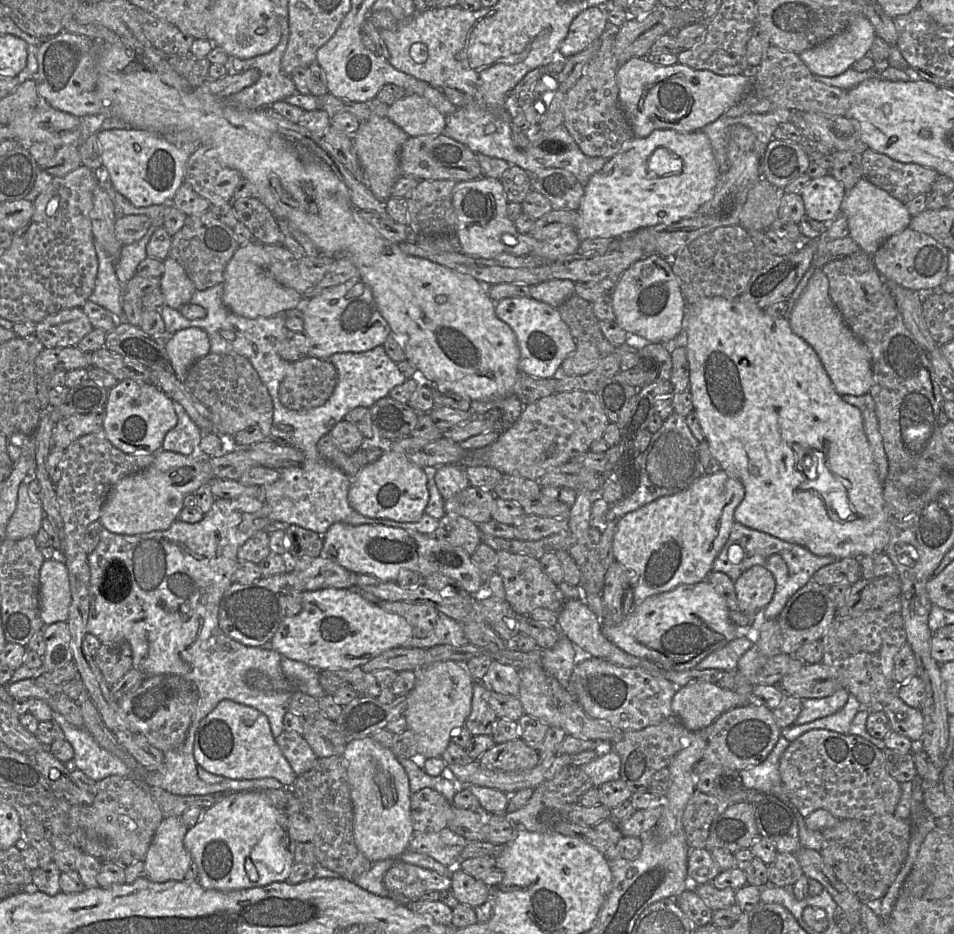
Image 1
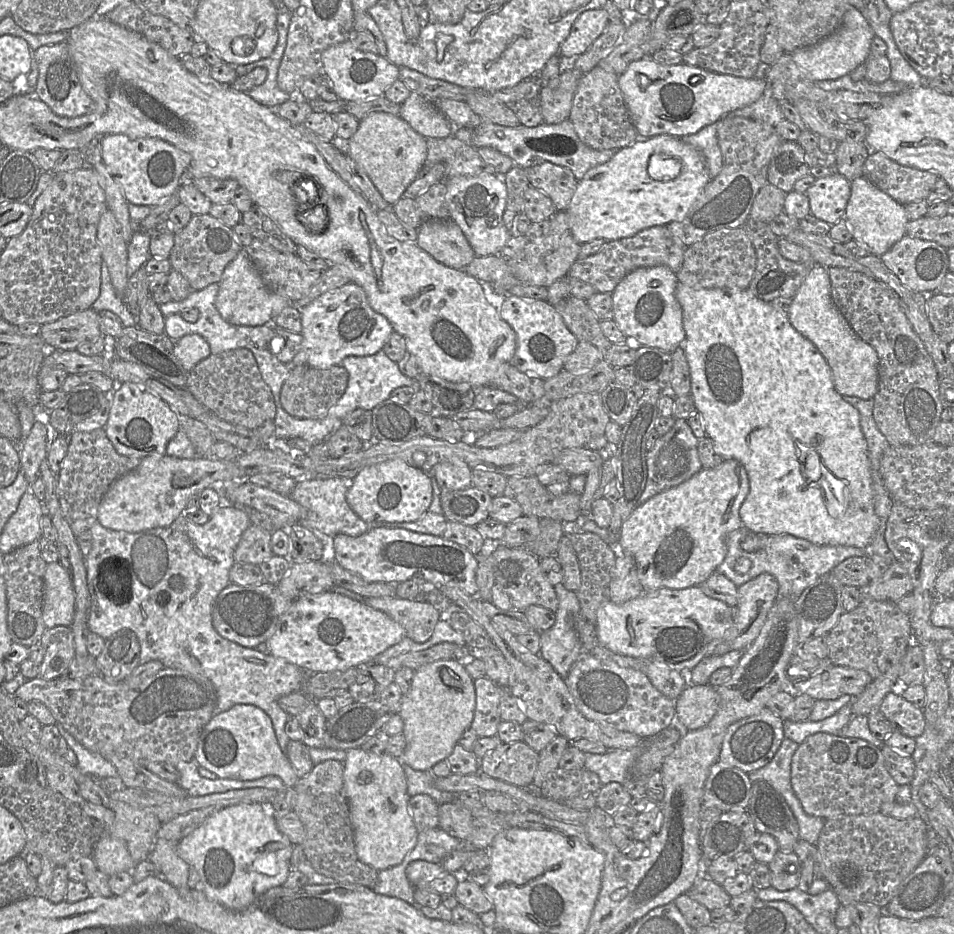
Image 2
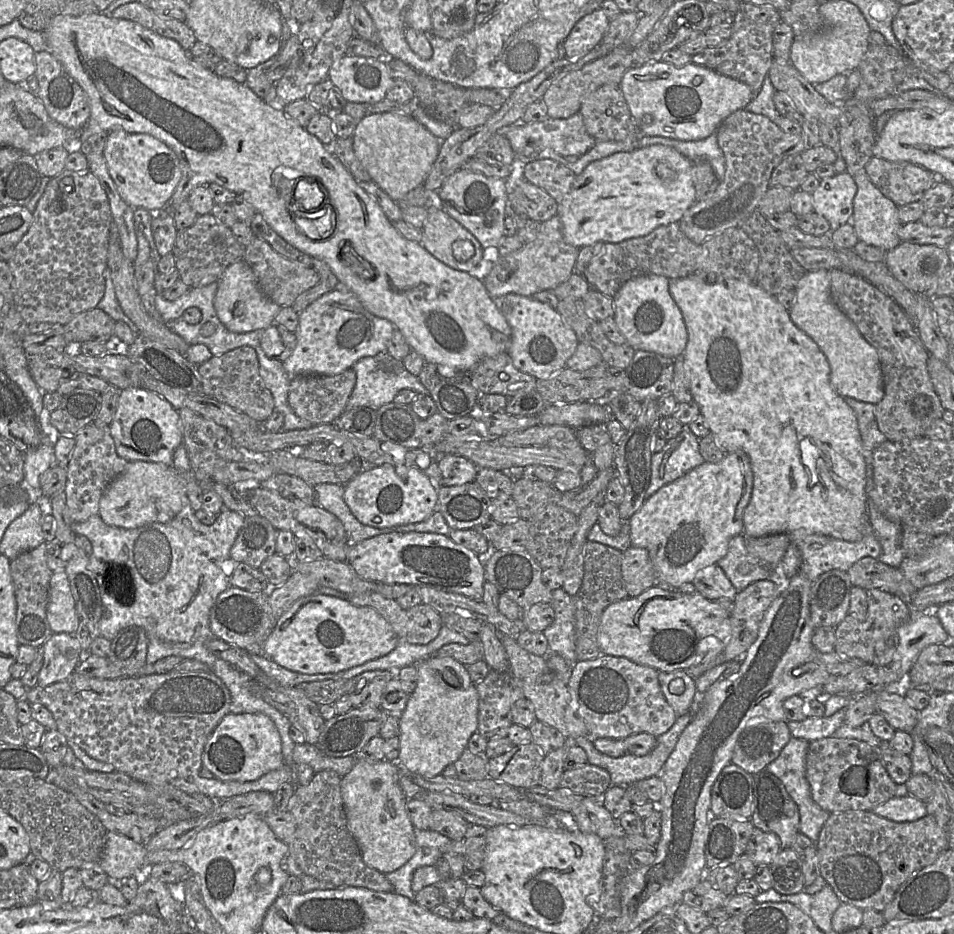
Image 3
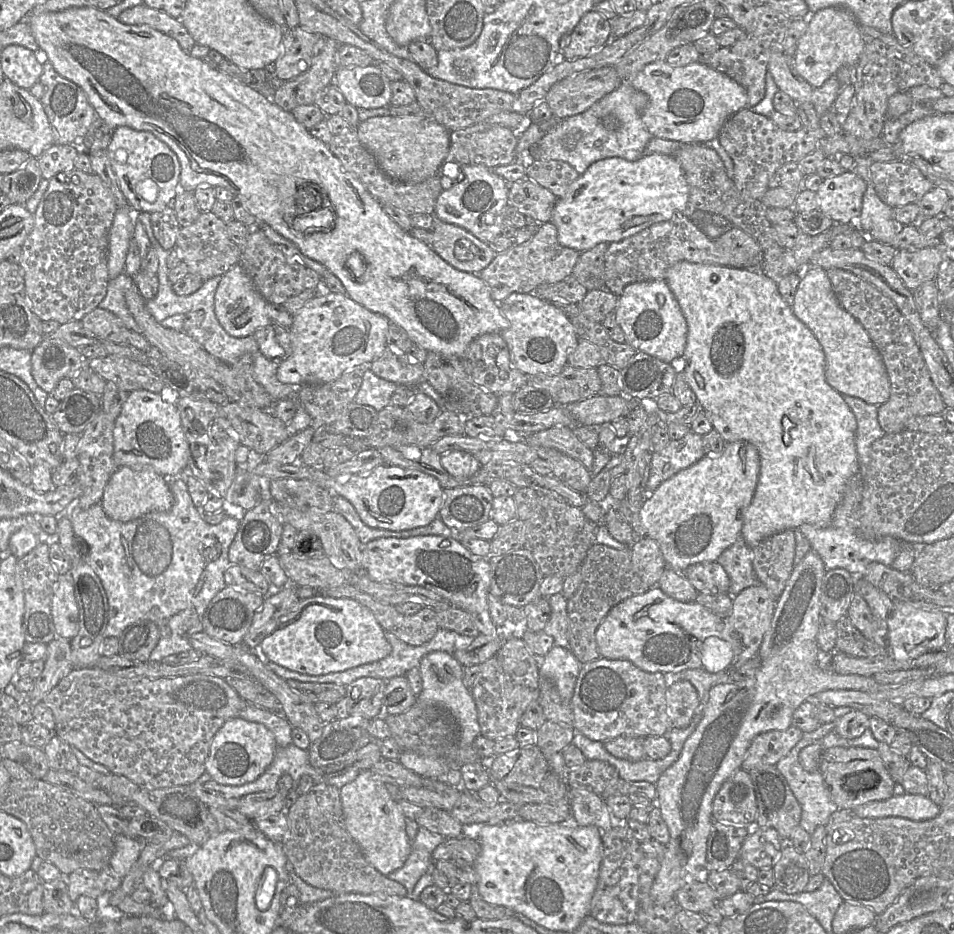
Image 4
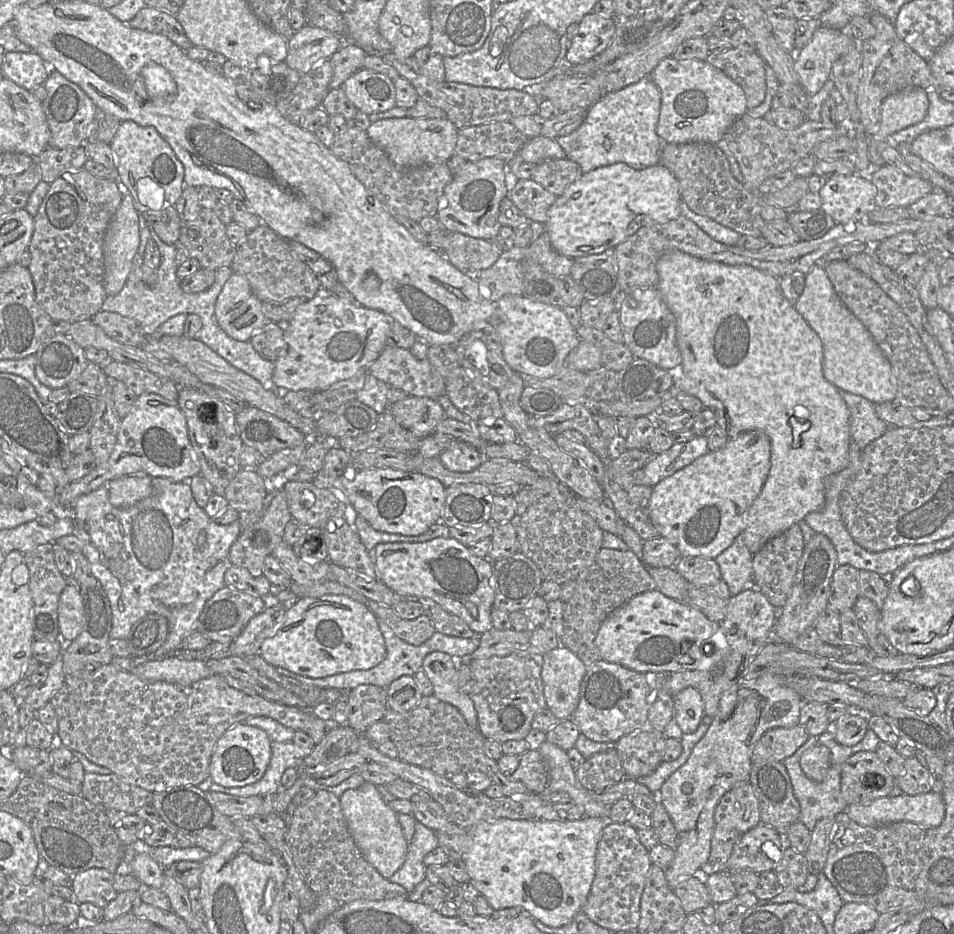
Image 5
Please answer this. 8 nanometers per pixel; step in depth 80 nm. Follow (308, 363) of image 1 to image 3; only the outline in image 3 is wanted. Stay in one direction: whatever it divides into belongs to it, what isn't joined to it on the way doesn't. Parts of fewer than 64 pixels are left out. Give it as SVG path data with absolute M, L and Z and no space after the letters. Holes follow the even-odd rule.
M352 368L333 376L315 374L292 376L289 384L288 403L298 417L308 420L313 426L333 424L344 413L356 379L356 372Z

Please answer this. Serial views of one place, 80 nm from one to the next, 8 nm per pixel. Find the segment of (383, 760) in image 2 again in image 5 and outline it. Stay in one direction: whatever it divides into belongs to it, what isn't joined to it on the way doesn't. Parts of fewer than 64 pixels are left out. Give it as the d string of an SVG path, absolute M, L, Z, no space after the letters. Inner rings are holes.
M364 782L340 796L342 813L349 833L364 859L385 879L389 879L404 864L408 843L399 824L397 813L382 799L377 786Z

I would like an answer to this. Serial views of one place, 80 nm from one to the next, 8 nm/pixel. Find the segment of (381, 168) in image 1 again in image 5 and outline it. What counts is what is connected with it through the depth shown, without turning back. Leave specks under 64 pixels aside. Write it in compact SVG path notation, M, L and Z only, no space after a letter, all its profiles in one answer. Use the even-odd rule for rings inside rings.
M389 118L371 123L366 130L371 141L383 149L390 160L400 167L416 167L446 163L452 155L457 142L458 129L447 118Z

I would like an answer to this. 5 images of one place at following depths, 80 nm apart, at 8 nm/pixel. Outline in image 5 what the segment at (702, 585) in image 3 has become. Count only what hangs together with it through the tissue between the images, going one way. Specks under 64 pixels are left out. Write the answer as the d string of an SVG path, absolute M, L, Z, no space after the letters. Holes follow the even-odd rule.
M680 557L673 566L690 584L716 583L722 579L715 559L705 557Z

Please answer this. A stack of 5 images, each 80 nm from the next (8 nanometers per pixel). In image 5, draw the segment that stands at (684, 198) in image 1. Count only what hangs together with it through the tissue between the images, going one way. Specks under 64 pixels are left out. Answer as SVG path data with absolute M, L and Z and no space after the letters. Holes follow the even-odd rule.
M619 162L598 167L571 183L548 211L545 229L552 247L560 254L573 259L599 254L624 242L645 226L666 223L681 215L679 183L673 173L661 163L644 169L635 169Z

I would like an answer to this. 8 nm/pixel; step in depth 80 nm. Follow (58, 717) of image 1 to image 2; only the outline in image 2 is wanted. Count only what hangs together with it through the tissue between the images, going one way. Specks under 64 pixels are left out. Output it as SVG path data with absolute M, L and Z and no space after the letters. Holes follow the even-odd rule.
M56 722L56 726L66 740L68 747L70 747L76 754L78 758L76 766L83 774L89 775L94 779L105 779L119 776L116 767L110 760L97 752L85 748L62 726L61 723Z

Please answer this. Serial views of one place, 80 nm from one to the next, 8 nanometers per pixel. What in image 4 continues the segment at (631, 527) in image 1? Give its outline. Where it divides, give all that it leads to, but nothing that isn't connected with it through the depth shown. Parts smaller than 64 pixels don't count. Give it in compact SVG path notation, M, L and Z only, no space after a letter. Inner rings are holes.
M730 443L718 455L705 455L649 493L640 521L645 537L658 543L668 568L682 573L692 564L715 562L734 544L758 483L760 464L760 453L753 443Z

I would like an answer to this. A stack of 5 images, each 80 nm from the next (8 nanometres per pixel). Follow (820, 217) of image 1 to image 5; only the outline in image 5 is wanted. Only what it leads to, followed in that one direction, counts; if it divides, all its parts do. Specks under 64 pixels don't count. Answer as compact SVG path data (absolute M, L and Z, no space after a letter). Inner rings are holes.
M870 173L833 176L826 181L818 193L822 199L821 209L831 216L836 223L845 224L867 220L868 215L877 208L875 205L877 189L870 180Z

